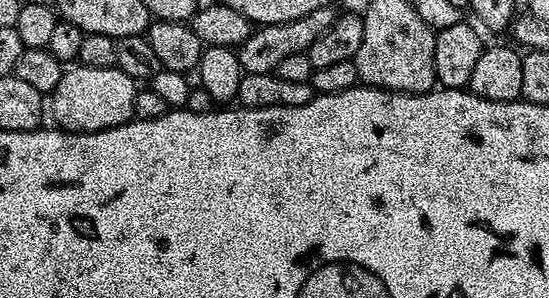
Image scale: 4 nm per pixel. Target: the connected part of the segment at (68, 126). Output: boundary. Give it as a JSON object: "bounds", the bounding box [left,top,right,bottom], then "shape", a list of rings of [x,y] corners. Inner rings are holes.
{"bounds":[51,65,139,131],"shape":[[[80,65],[70,66],[62,70],[59,85],[55,85],[51,96],[53,102],[53,119],[63,131],[102,131],[118,127],[134,118],[133,106],[139,87],[127,73],[117,66],[107,69],[95,69]]]}

